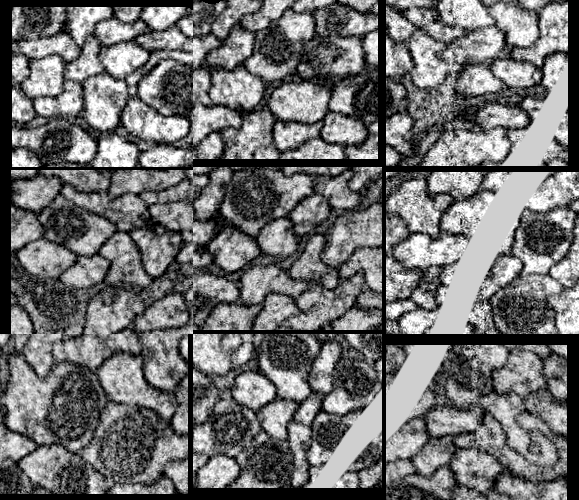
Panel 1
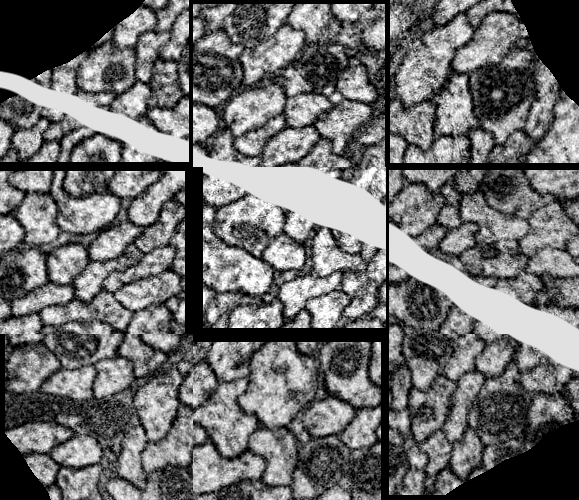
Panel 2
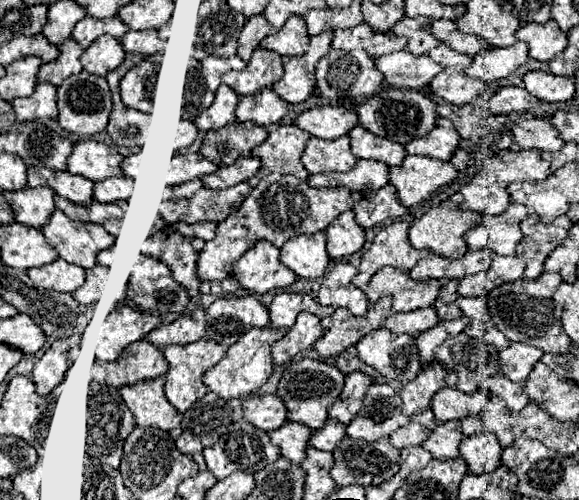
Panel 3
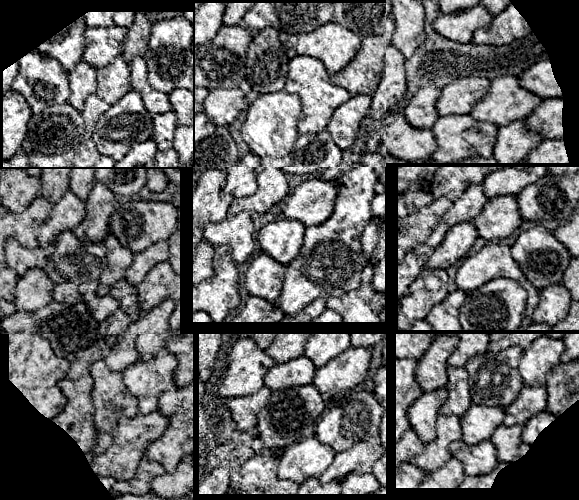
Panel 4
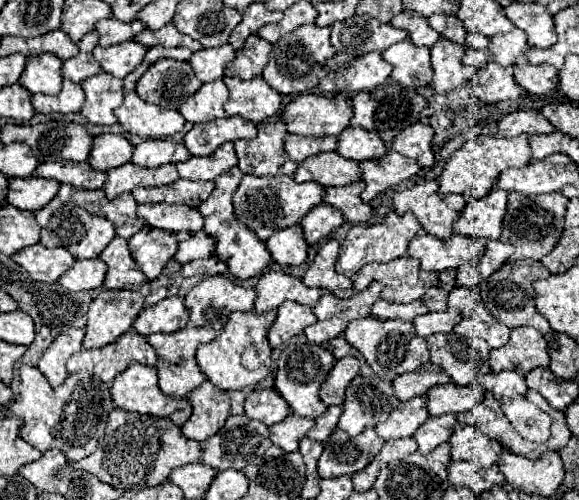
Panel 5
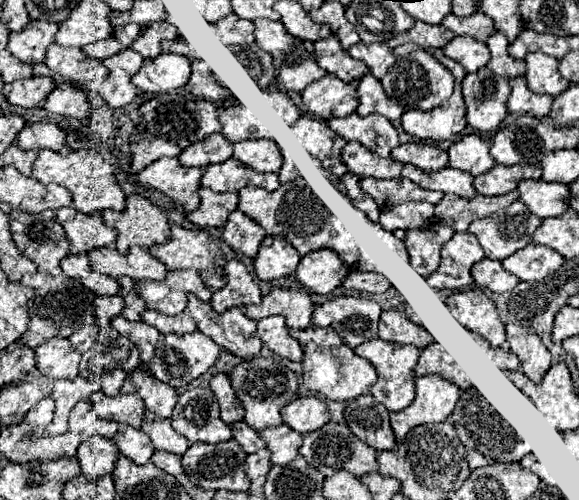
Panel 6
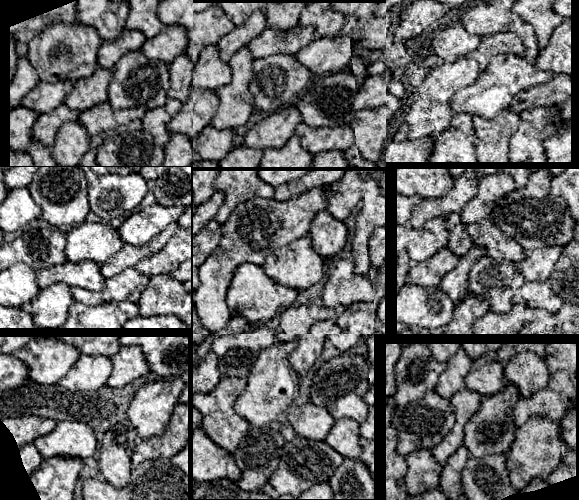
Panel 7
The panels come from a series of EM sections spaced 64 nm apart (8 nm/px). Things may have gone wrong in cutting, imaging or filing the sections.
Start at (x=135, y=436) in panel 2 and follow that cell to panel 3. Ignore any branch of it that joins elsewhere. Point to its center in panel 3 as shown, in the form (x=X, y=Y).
(x=49, y=371)

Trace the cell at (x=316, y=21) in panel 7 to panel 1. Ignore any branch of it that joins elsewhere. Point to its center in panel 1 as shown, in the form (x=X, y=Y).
(x=400, y=29)

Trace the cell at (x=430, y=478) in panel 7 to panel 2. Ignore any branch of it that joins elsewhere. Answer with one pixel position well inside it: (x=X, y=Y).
(x=438, y=448)

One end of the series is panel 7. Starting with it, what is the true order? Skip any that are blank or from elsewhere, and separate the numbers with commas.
7, 3, 4, 6, 1, 5, 2

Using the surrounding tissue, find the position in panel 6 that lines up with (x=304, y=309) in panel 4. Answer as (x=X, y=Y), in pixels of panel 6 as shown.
(x=256, y=187)

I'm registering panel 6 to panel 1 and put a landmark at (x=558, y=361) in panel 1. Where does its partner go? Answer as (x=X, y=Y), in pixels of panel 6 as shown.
(x=17, y=343)

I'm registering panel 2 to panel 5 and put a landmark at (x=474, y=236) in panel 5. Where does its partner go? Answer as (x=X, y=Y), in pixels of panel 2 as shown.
(x=456, y=136)

